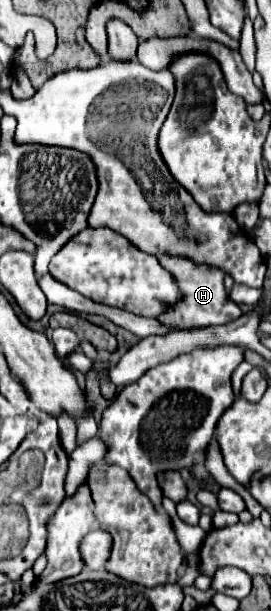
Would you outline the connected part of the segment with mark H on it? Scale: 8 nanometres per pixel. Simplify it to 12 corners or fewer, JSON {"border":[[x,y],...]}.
{"border":[[159,255],[183,299],[159,315],[165,325],[235,321],[219,269]]}

